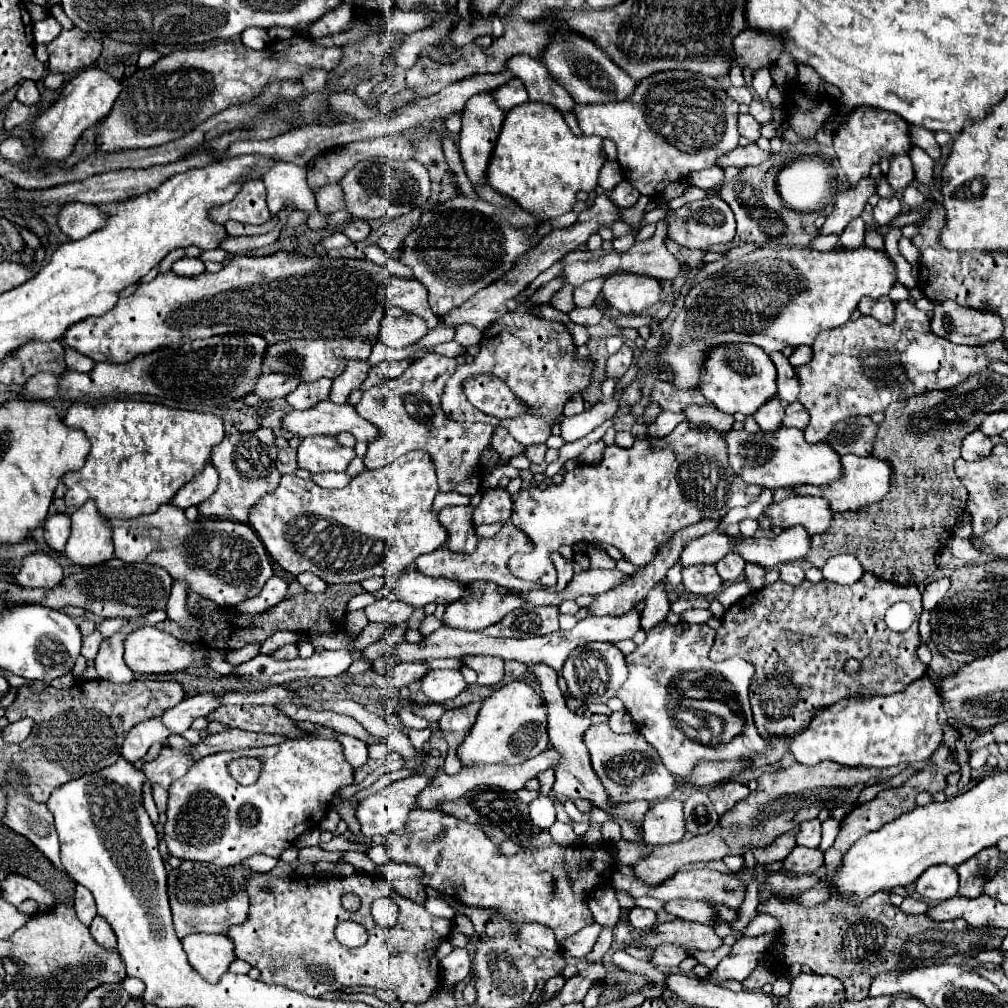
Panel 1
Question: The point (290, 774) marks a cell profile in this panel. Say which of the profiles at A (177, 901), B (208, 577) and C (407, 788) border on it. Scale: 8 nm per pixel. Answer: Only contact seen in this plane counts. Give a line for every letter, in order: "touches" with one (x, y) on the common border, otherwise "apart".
A: touches (211, 862)
B: apart
C: apart

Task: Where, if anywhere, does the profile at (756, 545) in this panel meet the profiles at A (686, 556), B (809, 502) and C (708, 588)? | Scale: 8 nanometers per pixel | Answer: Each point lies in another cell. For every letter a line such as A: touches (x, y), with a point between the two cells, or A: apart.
A: touches (729, 544)
B: touches (798, 526)
C: apart

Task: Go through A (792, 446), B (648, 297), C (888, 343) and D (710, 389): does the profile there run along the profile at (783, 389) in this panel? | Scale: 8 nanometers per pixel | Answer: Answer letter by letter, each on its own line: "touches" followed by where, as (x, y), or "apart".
A: apart
B: apart
C: touches (799, 384)
D: touches (776, 373)

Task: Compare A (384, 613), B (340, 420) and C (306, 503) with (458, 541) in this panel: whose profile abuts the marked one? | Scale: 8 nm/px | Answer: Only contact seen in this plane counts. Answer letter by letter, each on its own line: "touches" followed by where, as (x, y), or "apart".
A: apart
B: apart
C: touches (444, 529)

